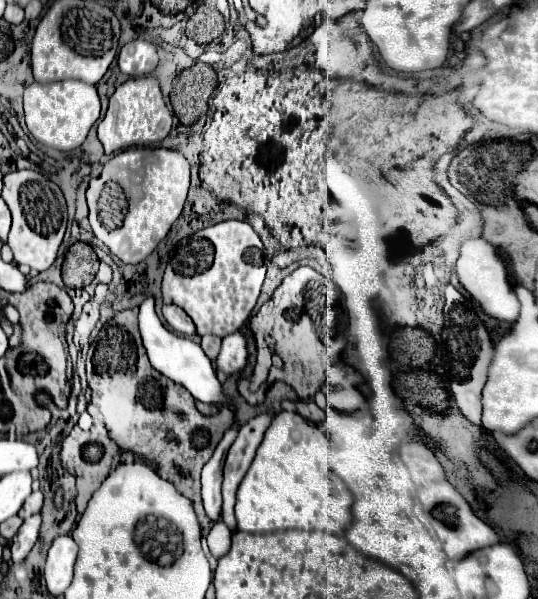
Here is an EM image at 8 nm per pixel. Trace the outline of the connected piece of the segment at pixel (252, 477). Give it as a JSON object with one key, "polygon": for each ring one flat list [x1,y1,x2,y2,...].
{"polygon":[[278,412,266,430,262,444,256,450,256,456,236,492,236,520,238,530,244,532,276,532,276,530,326,530,338,536,350,526,352,516,352,496,346,484,338,480,334,472,320,470,320,462,316,460,300,460,300,446,310,446,310,436,316,436,312,424,296,412]]}

